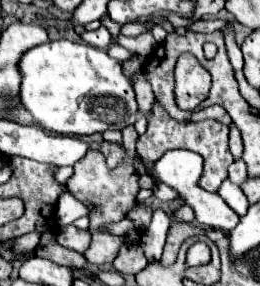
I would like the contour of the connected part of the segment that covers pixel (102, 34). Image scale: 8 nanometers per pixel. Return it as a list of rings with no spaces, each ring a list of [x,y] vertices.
[[[99,27],[97,31],[83,31],[81,33],[81,39],[85,43],[89,43],[89,45],[95,45],[95,47],[105,49],[111,43],[111,33],[107,31],[107,27]]]

